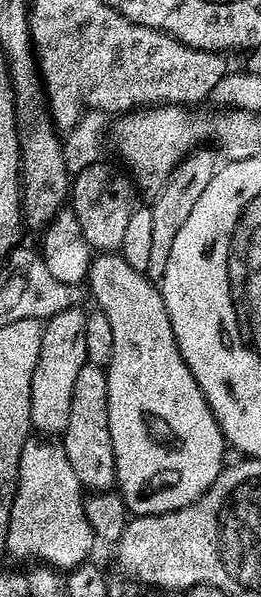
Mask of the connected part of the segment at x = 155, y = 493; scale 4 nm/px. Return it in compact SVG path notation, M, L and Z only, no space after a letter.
M101 252L94 257L93 263L89 266L87 290L91 298L97 301L95 303L96 309L102 310L107 316L107 320L111 320L111 333L115 339L115 352L111 352L111 360L105 370L105 375L107 376L107 416L111 428L111 444L113 445L113 459L115 460L115 472L117 473L116 489L125 502L125 509L133 516L139 514L166 514L172 510L183 508L201 497L202 494L205 494L210 484L220 476L223 463L226 461L224 458L227 443L219 424L215 420L215 416L211 412L211 408L207 404L205 393L199 388L195 376L191 376L191 368L187 368L187 364L175 344L175 334L171 332L171 320L167 316L167 308L161 291L142 271L131 268L131 264L127 264L127 260L123 260L120 253L117 252Z

